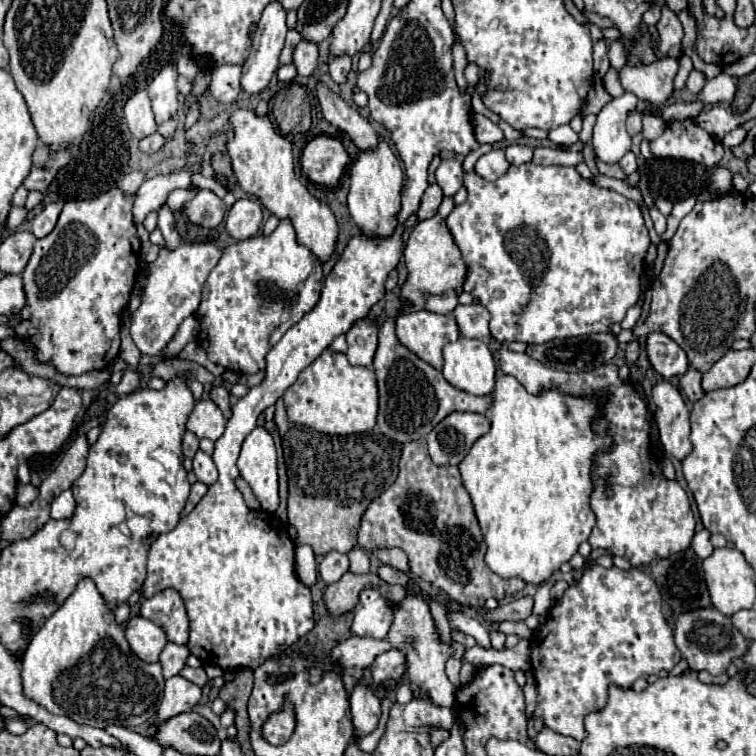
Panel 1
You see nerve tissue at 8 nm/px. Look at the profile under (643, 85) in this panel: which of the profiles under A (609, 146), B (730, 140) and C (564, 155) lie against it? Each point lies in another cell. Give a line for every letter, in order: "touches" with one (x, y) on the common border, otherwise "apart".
A: touches (635, 95)
B: apart
C: apart

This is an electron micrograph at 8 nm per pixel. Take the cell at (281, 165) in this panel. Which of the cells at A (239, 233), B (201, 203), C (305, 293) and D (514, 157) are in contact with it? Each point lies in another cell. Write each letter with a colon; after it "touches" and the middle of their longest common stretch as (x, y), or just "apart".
A: touches (256, 199)
B: apart
C: touches (300, 242)
D: apart

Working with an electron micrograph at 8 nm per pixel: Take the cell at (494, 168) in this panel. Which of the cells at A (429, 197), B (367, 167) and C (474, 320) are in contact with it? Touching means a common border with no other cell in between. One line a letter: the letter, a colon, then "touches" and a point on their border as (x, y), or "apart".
A: apart
B: apart
C: apart

